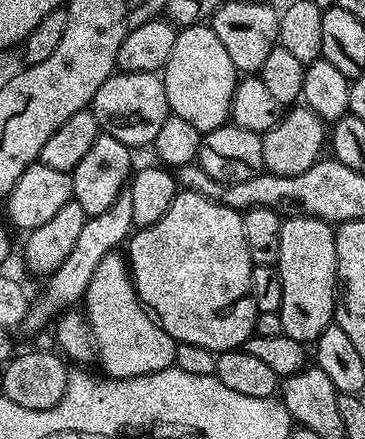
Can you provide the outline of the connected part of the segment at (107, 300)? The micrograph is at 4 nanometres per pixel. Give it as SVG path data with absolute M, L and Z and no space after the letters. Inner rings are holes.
M119 252L108 253L98 263L90 285L86 287L82 302L82 312L88 319L88 326L92 328L92 339L96 343L96 357L105 374L109 378L137 377L150 375L154 371L171 369L176 363L176 346L178 342L156 322L156 318L141 305L136 288L132 285L132 275L127 260Z

